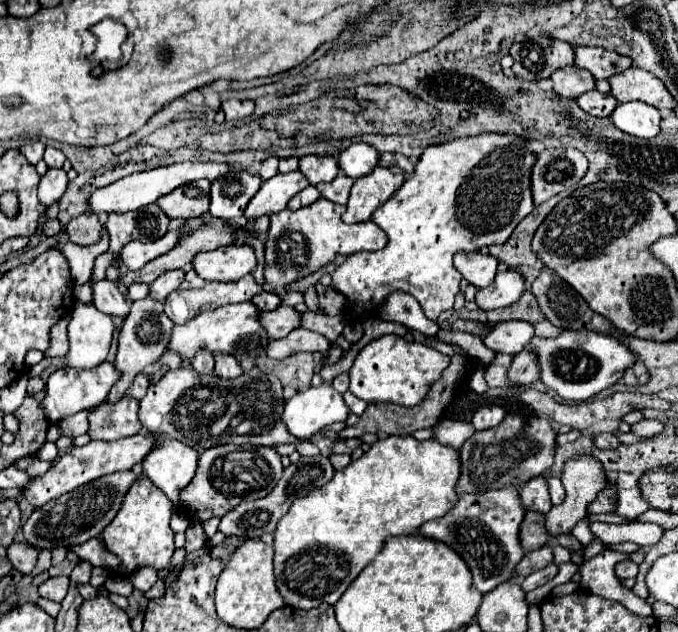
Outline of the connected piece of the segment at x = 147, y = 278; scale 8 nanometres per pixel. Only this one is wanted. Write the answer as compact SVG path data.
M191 218L187 220L187 230L183 230L183 242L179 242L179 246L175 246L175 250L169 250L167 254L163 254L163 258L155 258L155 262L149 262L145 268L141 270L123 270L121 276L119 276L119 282L123 286L131 286L135 282L141 282L141 284L153 284L161 274L169 272L169 270L177 270L177 268L183 268L187 264L193 262L193 256L197 256L199 252L207 252L207 250L215 250L217 246L227 246L227 244L235 244L235 238L229 230L223 230L223 220L213 220L213 222L207 222L205 218Z

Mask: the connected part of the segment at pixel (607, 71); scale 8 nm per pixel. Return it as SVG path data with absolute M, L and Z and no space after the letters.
M577 46L575 48L575 64L579 68L589 70L597 80L609 78L617 72L623 72L631 66L631 58L621 56L617 52L609 52L599 46Z

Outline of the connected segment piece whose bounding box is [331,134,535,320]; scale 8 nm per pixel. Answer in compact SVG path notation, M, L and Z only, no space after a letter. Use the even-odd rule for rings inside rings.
M479 134L429 146L421 154L415 172L405 178L401 188L387 200L387 204L379 206L373 214L375 224L379 224L389 238L387 246L377 252L357 252L347 256L331 274L331 288L341 292L355 306L360 318L379 310L391 292L407 292L421 304L427 318L437 320L441 312L453 308L453 300L463 280L451 266L453 254L457 250L479 250L483 246L507 242L515 226L535 208L531 198L533 160L535 154L525 150L523 138L505 134Z

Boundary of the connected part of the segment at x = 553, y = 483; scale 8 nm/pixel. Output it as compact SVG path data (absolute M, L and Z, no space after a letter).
M551 476L551 478L547 478L547 486L549 486L549 494L551 494L551 502L553 502L553 506L561 504L561 502L565 500L565 488L563 488L559 476Z

